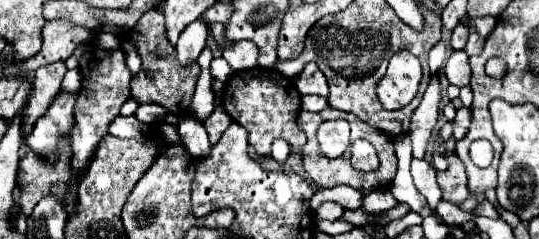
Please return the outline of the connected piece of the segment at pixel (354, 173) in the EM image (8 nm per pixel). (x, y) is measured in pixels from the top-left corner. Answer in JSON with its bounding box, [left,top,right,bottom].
[297,107,397,195]

